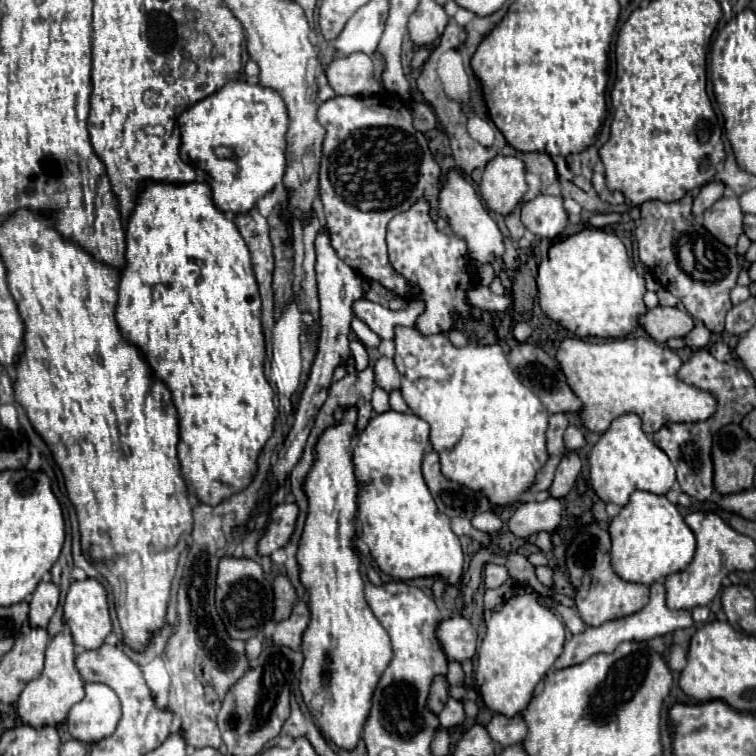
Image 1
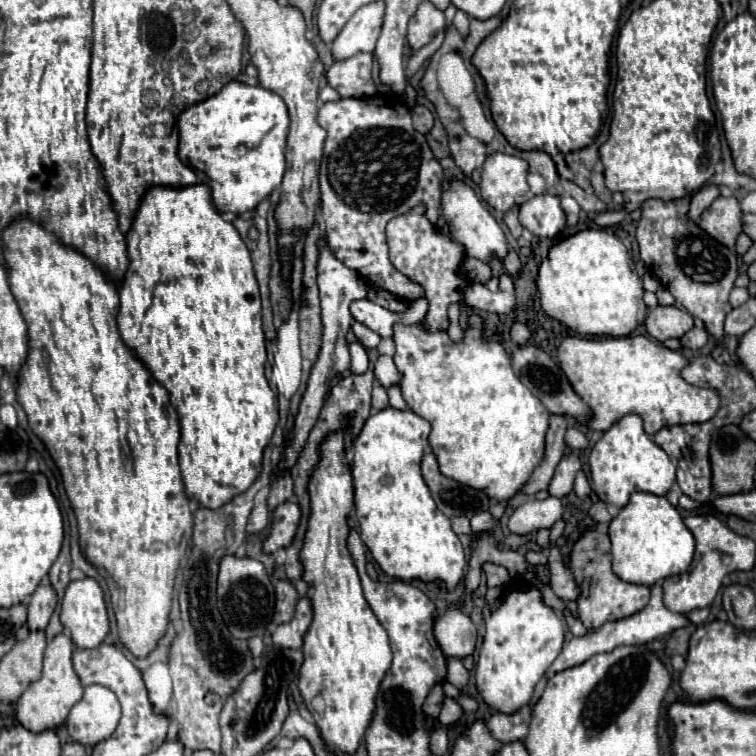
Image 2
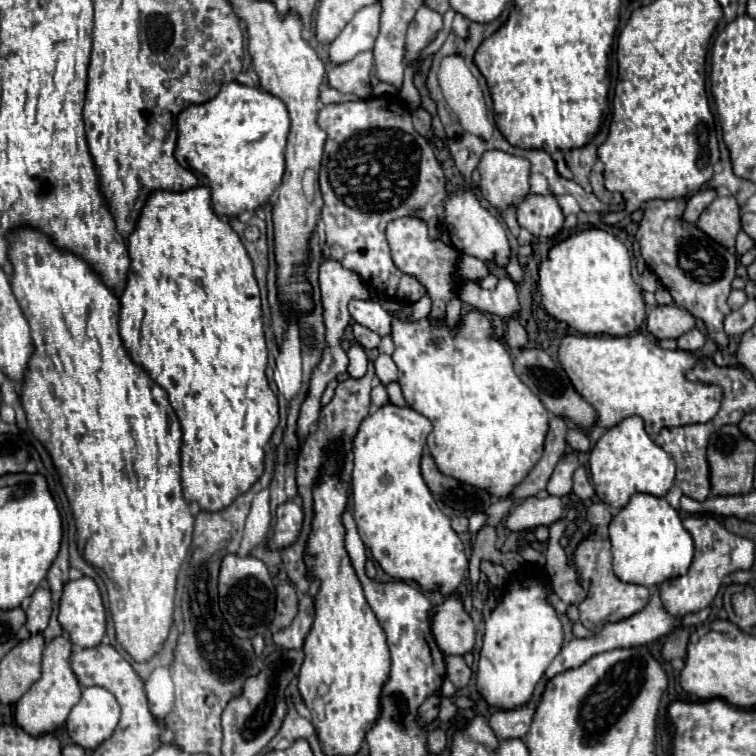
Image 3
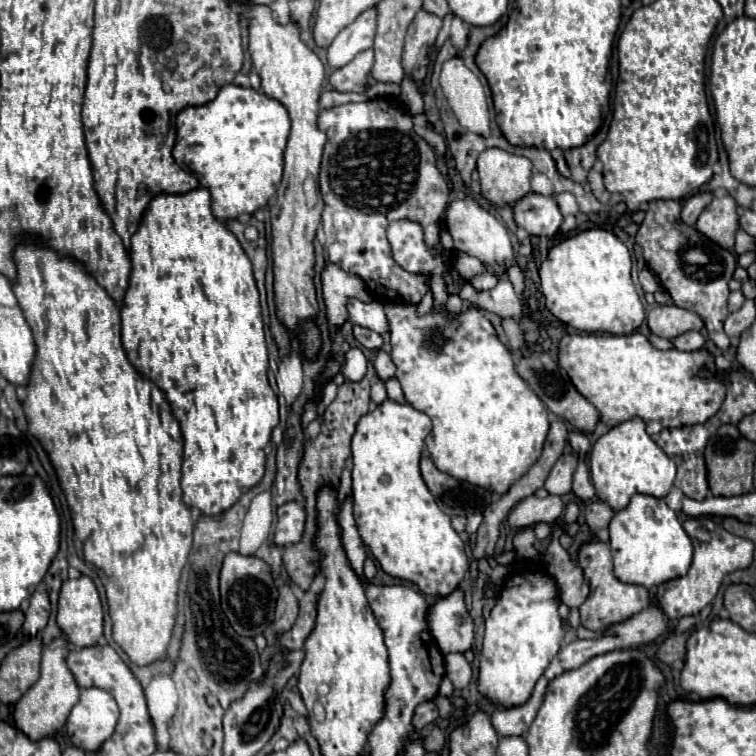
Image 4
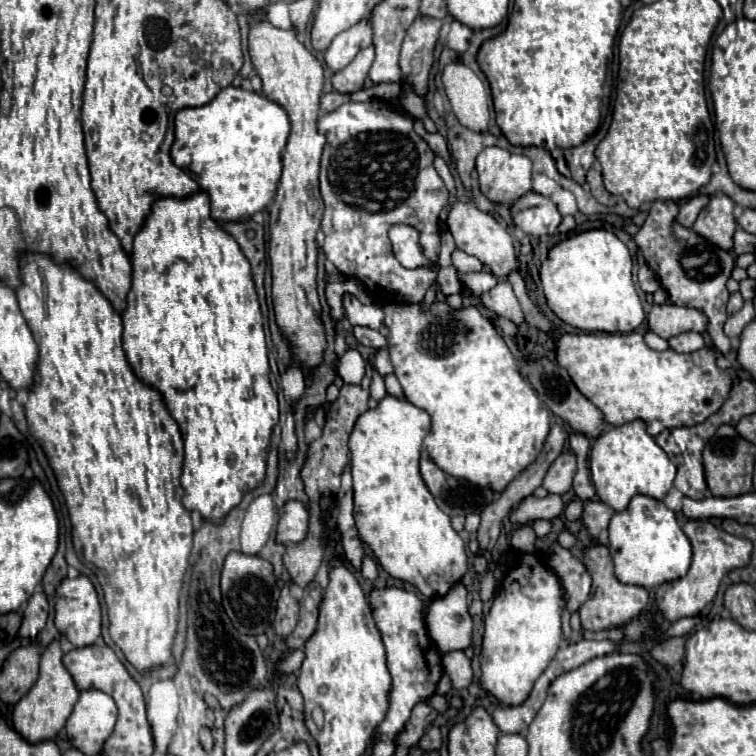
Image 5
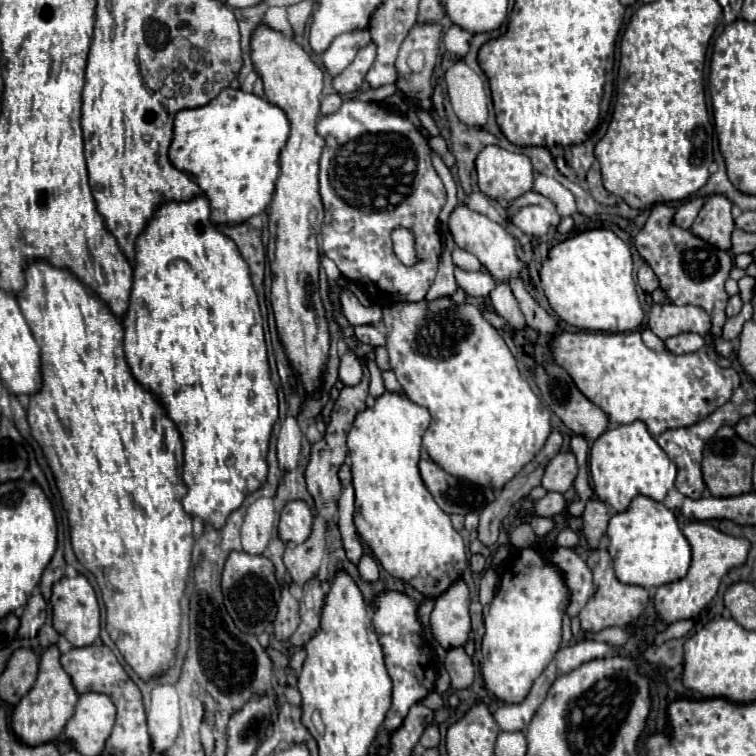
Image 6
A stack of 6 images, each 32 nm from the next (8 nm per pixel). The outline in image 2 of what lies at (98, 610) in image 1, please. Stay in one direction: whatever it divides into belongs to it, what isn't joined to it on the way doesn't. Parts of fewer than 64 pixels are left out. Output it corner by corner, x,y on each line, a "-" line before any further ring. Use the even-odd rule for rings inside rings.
84,578
84,580
74,580
66,588
64,600
62,600
62,614
60,622
70,630
72,642
78,648
98,648
106,634
110,632
110,622
108,622
108,610
104,602
104,590
94,578

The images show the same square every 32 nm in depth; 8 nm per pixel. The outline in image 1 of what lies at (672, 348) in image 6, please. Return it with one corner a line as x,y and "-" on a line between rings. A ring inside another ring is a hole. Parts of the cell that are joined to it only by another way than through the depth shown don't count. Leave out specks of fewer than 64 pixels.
696,322
696,326
692,328
692,332
686,334
686,344
688,344
692,350
706,348
706,344
710,342
710,336
712,336
712,332
710,332
702,322

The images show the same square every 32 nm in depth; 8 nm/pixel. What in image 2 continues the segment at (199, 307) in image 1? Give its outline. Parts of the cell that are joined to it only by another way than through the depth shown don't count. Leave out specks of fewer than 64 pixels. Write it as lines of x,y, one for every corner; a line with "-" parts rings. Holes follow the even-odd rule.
192,184
186,188
172,188
172,186
152,186
146,190
142,196
142,202
136,210
136,216
132,220
132,226
126,234
128,242
128,272
124,274
120,282
120,308
118,308
118,328
120,336
126,342
128,348
140,356
140,360
150,368
154,378
170,392
172,406
178,412
180,418
180,444
178,444
178,454
180,454
180,468
182,468
182,480
186,486
186,494
194,496
200,506
206,508
220,508
226,504
232,496
244,492
260,474
260,460
262,460
262,450
272,438
272,432
278,422
278,408
276,408
276,396
272,388
268,386
268,380
264,376
264,364
266,364
266,342
264,342
264,332
262,332
262,320
260,320
260,292
258,292
258,282
252,270
252,260
250,252
240,240
240,234
236,232
234,224
224,220
224,216
214,208
210,188
206,184

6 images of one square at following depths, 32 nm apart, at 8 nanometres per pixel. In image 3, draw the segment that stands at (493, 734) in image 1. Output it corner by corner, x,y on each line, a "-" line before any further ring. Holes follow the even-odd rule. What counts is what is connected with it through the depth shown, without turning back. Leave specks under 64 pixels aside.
542,684
536,688
534,698
532,698
526,706
516,708
516,710
510,710
510,712
496,710
496,712
490,716
490,728
496,732
496,736
498,736
500,740
524,738
524,736
528,734
534,708
536,708
536,704
538,704
538,700
540,700
540,692
542,692

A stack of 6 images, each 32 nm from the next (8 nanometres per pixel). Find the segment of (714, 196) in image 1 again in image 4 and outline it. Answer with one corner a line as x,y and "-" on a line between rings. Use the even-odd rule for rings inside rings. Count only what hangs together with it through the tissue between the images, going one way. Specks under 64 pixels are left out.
698,192
698,194
690,196
690,198
684,202
684,208
682,208
682,216
680,216
680,220
686,222
686,224
690,224
690,226
696,224
700,212
712,202
712,198
714,198
712,192

